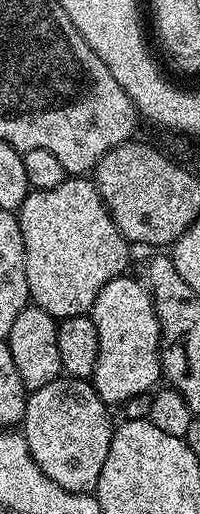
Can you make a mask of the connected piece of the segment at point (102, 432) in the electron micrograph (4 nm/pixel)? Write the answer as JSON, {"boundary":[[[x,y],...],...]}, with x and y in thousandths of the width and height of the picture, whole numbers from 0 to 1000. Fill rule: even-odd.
{"boundary":[[[300,732],[225,747],[225,755],[185,755],[140,765],[105,842],[185,911],[205,911],[205,918],[225,918],[225,926],[245,926],[265,942],[295,942],[305,949],[370,961],[445,961],[470,955],[505,926],[525,887],[545,887],[545,864],[565,842],[555,805],[560,800],[505,778],[505,770],[485,770],[475,753],[440,737]]]}

